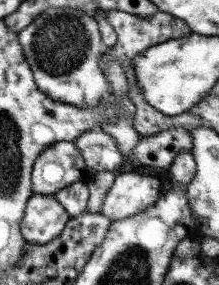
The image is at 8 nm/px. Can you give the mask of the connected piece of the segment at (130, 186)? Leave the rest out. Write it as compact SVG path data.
M133 171L119 173L103 198L99 214L110 221L128 218L151 206L161 191L159 180L154 177Z

